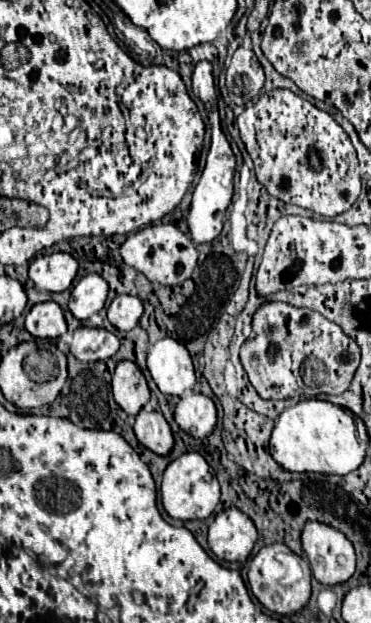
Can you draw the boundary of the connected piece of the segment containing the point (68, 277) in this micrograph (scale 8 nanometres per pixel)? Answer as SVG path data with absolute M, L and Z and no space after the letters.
M65 252L35 258L29 264L29 278L39 292L63 292L73 284L77 274L77 260Z

